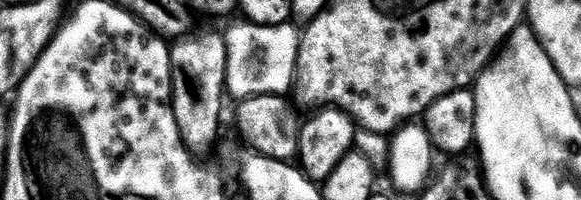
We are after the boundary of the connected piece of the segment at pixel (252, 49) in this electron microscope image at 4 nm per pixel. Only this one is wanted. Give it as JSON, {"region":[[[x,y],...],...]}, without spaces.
{"region":[[[238,21],[225,31],[227,44],[227,78],[225,91],[235,101],[258,95],[286,96],[295,85],[295,61],[299,56],[300,28],[290,27],[287,21],[270,27]]]}

